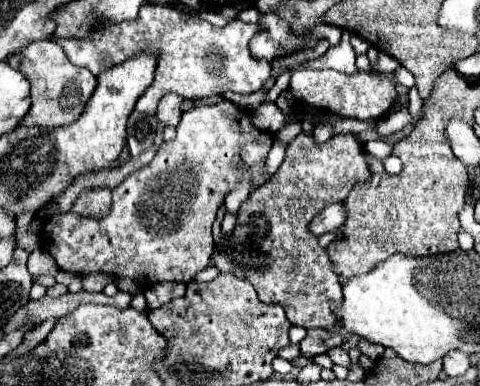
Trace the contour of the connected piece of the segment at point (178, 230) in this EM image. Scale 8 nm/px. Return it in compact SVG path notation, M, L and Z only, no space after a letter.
M230 100L212 106L198 106L182 114L176 128L176 138L164 142L148 166L132 172L112 192L112 208L104 218L84 218L74 212L64 212L50 218L42 232L42 246L60 266L80 276L104 272L116 278L132 278L140 288L158 282L190 282L200 270L208 266L214 250L212 222L228 192L236 188L244 174L248 174L252 188L268 182L266 156L274 142L270 132L262 132L252 124L252 112L238 108Z

